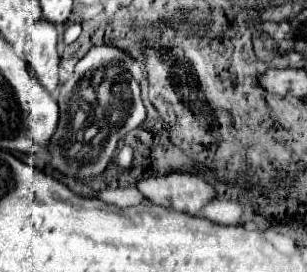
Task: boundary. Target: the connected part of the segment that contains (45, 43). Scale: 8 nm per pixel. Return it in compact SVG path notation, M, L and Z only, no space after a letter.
M39 19L35 23L35 29L31 31L27 45L25 45L25 57L29 67L33 69L35 77L47 91L55 91L59 83L59 53L57 53L57 25Z

